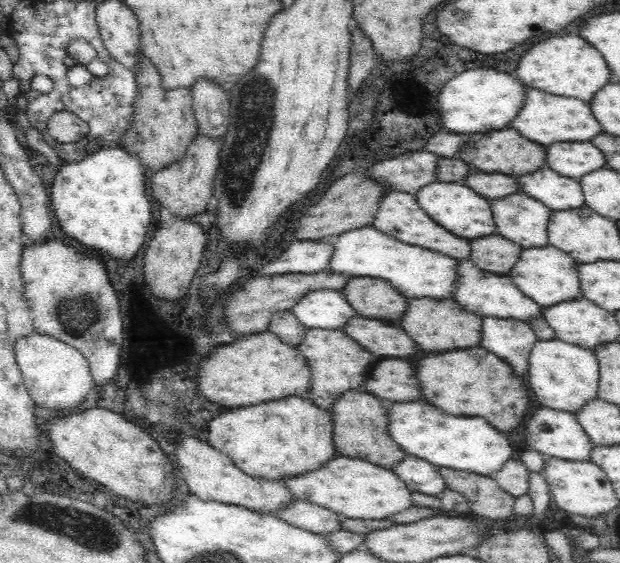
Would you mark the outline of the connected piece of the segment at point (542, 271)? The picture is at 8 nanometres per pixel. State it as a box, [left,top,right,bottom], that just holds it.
[507,244,580,308]

